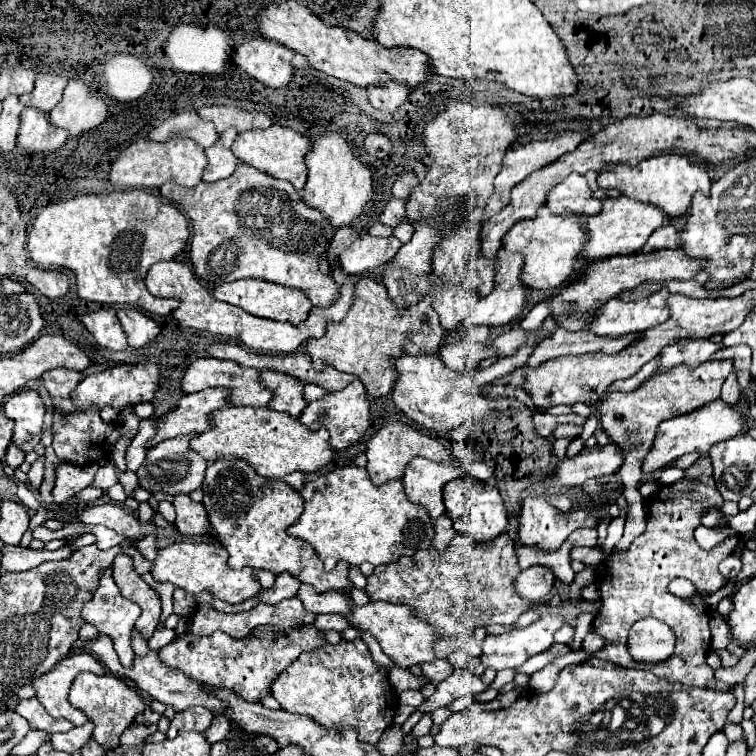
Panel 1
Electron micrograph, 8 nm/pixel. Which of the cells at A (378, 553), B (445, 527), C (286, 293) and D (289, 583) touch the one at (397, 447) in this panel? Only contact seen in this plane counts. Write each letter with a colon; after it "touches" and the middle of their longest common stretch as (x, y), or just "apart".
A: touches (383, 482)
B: apart
C: apart
D: apart

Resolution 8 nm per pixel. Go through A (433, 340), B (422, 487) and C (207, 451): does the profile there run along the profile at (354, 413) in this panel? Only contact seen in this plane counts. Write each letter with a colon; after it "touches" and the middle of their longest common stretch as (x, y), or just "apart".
A: touches (364, 387)
B: apart
C: touches (317, 430)

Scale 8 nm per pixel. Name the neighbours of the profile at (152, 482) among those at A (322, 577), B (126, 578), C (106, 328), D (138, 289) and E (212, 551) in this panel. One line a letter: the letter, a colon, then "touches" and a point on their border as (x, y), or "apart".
A: touches (204, 475)
B: apart
C: apart
D: apart
E: apart

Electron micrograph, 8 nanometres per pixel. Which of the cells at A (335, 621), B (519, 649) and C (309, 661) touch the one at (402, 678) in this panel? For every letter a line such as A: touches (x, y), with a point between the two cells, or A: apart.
A: apart
B: apart
C: touches (390, 683)

